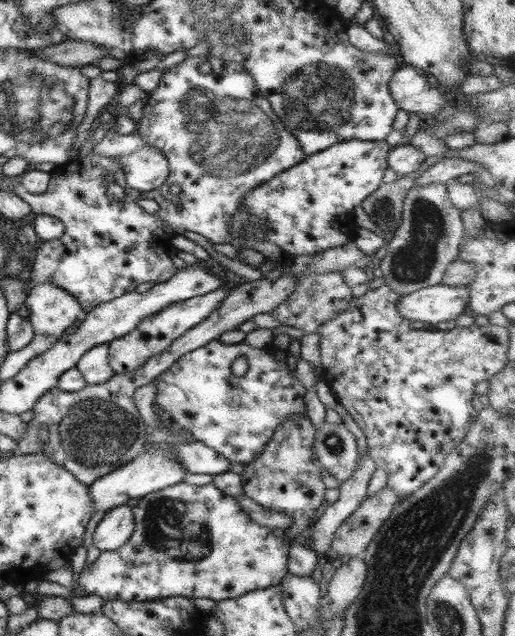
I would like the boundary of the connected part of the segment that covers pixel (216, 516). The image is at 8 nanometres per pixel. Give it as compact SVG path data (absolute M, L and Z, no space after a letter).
M184 481L177 484L165 487L161 490L142 496L138 503L132 507L134 518L134 529L129 535L127 542L122 544L117 550L99 551L99 555L91 564L82 568L77 579L79 587L99 596L103 601L157 601L159 598L183 597L183 598L209 598L209 600L220 601L223 599L234 599L242 594L247 594L252 590L261 590L270 586L275 586L281 579L287 575L287 555L289 552L290 541L280 539L271 533L269 527L264 528L255 524L240 508L237 501L230 496L225 495L220 490L217 490L211 483L203 486L193 486L185 484Z

